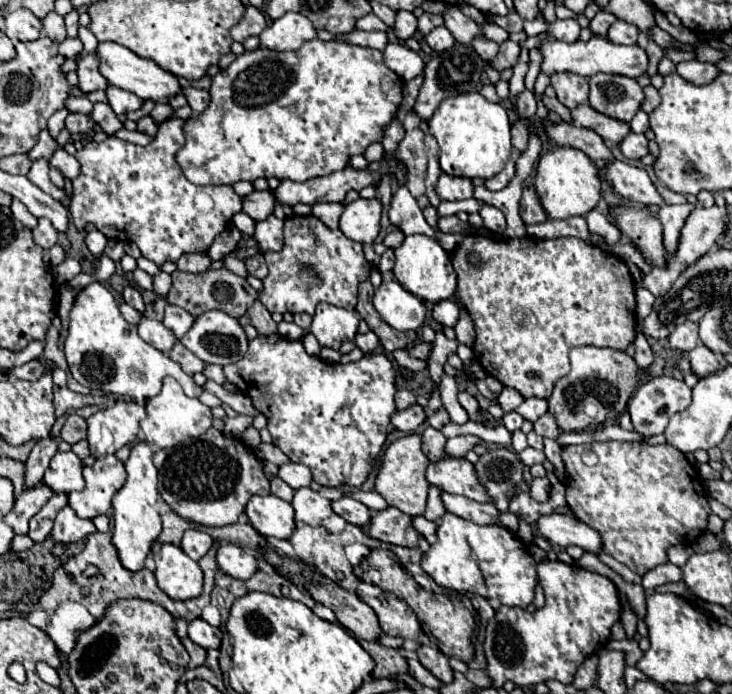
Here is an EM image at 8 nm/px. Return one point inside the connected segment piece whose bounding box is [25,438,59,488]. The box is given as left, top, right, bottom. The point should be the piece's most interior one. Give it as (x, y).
(44, 450)

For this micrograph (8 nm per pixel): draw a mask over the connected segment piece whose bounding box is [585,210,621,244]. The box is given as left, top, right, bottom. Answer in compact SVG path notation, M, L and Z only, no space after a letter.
M591 210L585 216L585 220L587 220L589 230L595 232L595 234L599 234L599 236L603 236L609 244L615 244L621 238L621 232L615 230L615 226L611 226L611 222L607 222L607 216L601 214L599 210Z

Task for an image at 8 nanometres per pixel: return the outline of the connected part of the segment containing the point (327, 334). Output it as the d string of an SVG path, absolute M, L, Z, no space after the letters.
M321 302L313 316L311 334L315 334L321 346L339 350L343 340L355 340L357 324L359 324L359 316L355 310L345 310Z

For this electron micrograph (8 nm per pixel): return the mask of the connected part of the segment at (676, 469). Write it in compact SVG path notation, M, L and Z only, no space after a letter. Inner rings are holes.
M595 442L563 448L563 464L567 472L567 504L573 514L591 526L603 540L603 552L629 566L643 576L659 564L667 562L667 550L675 544L691 546L695 538L707 532L707 516L711 514L707 490L699 472L691 466L683 452L671 450L667 444L647 446L637 442ZM585 450L597 454L597 464L587 466L581 460Z

